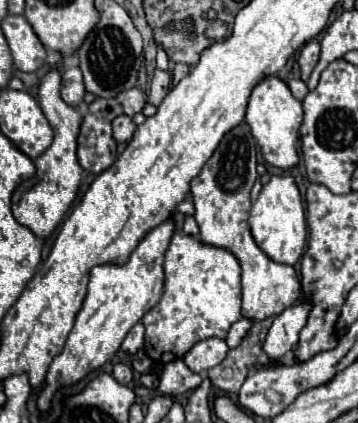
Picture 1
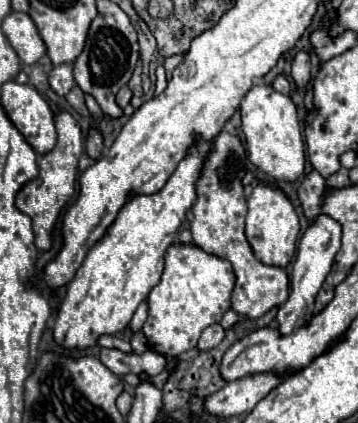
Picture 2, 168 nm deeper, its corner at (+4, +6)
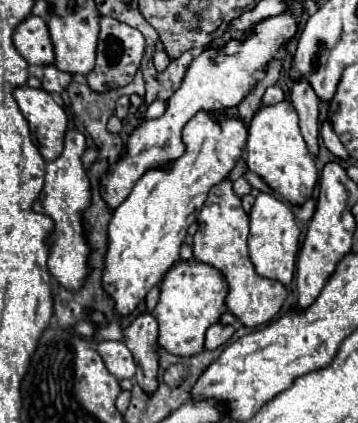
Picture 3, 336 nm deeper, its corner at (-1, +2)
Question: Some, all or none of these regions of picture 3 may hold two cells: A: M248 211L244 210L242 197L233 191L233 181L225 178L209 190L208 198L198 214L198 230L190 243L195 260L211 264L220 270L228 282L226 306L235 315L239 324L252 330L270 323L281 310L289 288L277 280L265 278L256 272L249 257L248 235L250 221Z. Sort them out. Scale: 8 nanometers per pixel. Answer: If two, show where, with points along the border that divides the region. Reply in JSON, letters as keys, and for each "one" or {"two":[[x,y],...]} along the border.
{"A":"one"}

